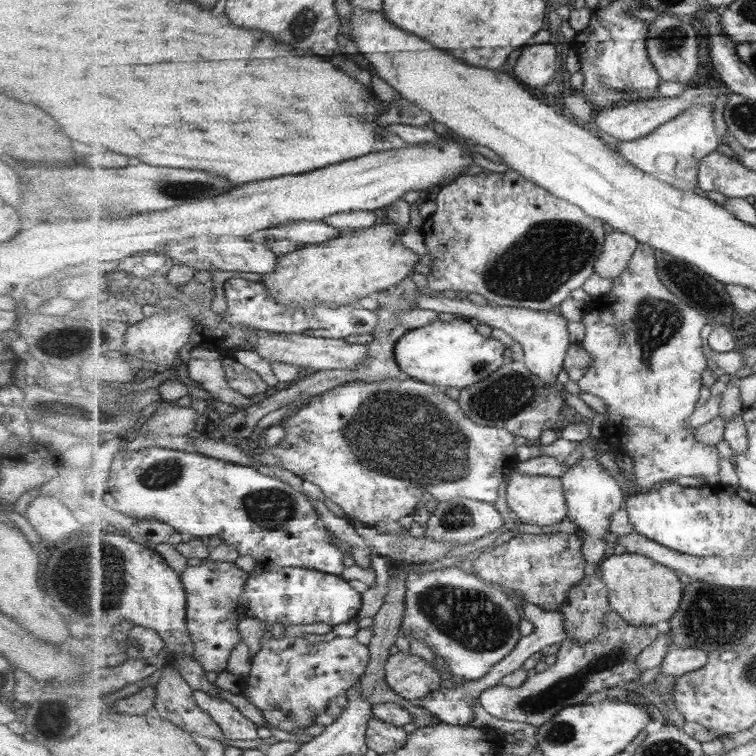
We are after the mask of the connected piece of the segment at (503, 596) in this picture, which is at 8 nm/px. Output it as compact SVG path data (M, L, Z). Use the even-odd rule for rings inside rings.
M453 564L438 570L408 572L406 586L405 614L400 631L403 636L410 634L433 650L447 662L449 670L465 680L481 680L492 668L499 664L520 642L523 633L520 631L521 616L515 608L515 602L505 590L489 588L489 582L483 581L473 571L467 573Z

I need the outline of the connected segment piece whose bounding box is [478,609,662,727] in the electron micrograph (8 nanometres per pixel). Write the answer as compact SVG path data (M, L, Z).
M611 609L605 613L605 631L597 638L579 643L575 639L564 640L557 652L557 662L539 673L531 673L519 688L509 688L503 684L485 689L478 702L487 713L501 720L526 722L539 727L548 723L554 715L565 707L585 702L591 694L605 688L622 686L637 680L643 669L637 665L641 652L651 646L662 634L653 626L629 624L624 617Z

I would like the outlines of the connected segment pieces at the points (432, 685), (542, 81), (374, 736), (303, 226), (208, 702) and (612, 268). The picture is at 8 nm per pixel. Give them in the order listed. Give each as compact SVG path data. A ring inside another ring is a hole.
M398 651L385 665L388 685L410 701L423 700L441 688L443 676L433 664L421 656Z
M553 40L547 43L535 44L523 50L515 74L527 87L542 88L551 82L555 74L555 62L559 58L559 50Z
M375 714L369 720L365 738L367 746L378 755L403 748L409 739L409 733L402 726L379 720Z
M289 221L265 229L269 239L292 240L304 245L321 244L341 237L343 232L323 221Z
M195 690L193 693L197 704L209 712L209 716L220 724L225 736L231 740L257 740L257 727L249 718L237 710L231 702L209 695L208 692Z
M613 230L605 238L604 251L597 260L596 272L603 278L620 278L628 270L640 243L640 240L625 232Z

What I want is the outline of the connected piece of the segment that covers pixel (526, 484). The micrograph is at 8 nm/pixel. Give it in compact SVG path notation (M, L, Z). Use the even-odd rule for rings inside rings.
M515 472L508 478L506 502L510 510L515 511L526 524L551 526L563 522L569 514L568 500L561 477Z

